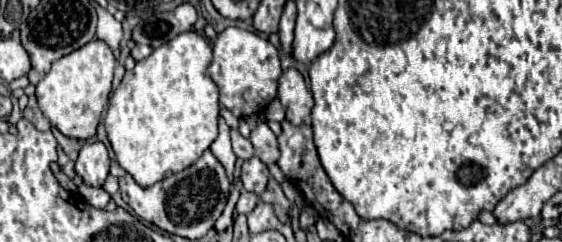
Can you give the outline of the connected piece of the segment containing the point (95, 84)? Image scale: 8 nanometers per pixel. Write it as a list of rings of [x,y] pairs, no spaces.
[[[91,41],[81,49],[61,57],[59,61],[53,63],[51,71],[37,83],[35,97],[41,113],[65,137],[81,141],[95,137],[97,125],[101,123],[101,113],[109,101],[113,69],[115,57],[103,41]]]

